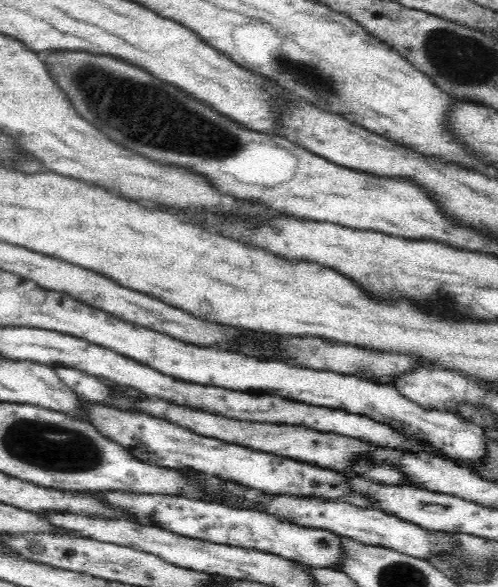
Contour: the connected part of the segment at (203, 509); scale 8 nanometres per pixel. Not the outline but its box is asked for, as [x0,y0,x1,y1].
[95,492,346,571]

